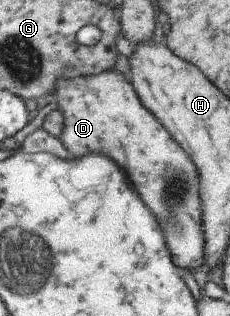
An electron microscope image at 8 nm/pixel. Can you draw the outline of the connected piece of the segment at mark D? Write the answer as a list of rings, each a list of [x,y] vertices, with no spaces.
[[[116,70],[98,75],[58,79],[52,92],[63,116],[60,140],[70,158],[88,153],[109,157],[126,173],[136,194],[144,202],[164,236],[170,260],[180,272],[202,266],[203,228],[200,214],[199,174],[173,136],[142,106],[133,86]]]

